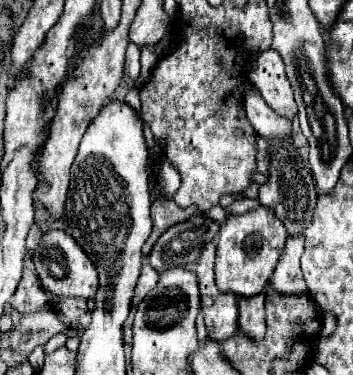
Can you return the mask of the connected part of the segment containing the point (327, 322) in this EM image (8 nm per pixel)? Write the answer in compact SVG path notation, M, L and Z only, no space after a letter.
M324 312L322 316L322 328L320 328L320 336L332 336L336 330L336 316L330 312Z

